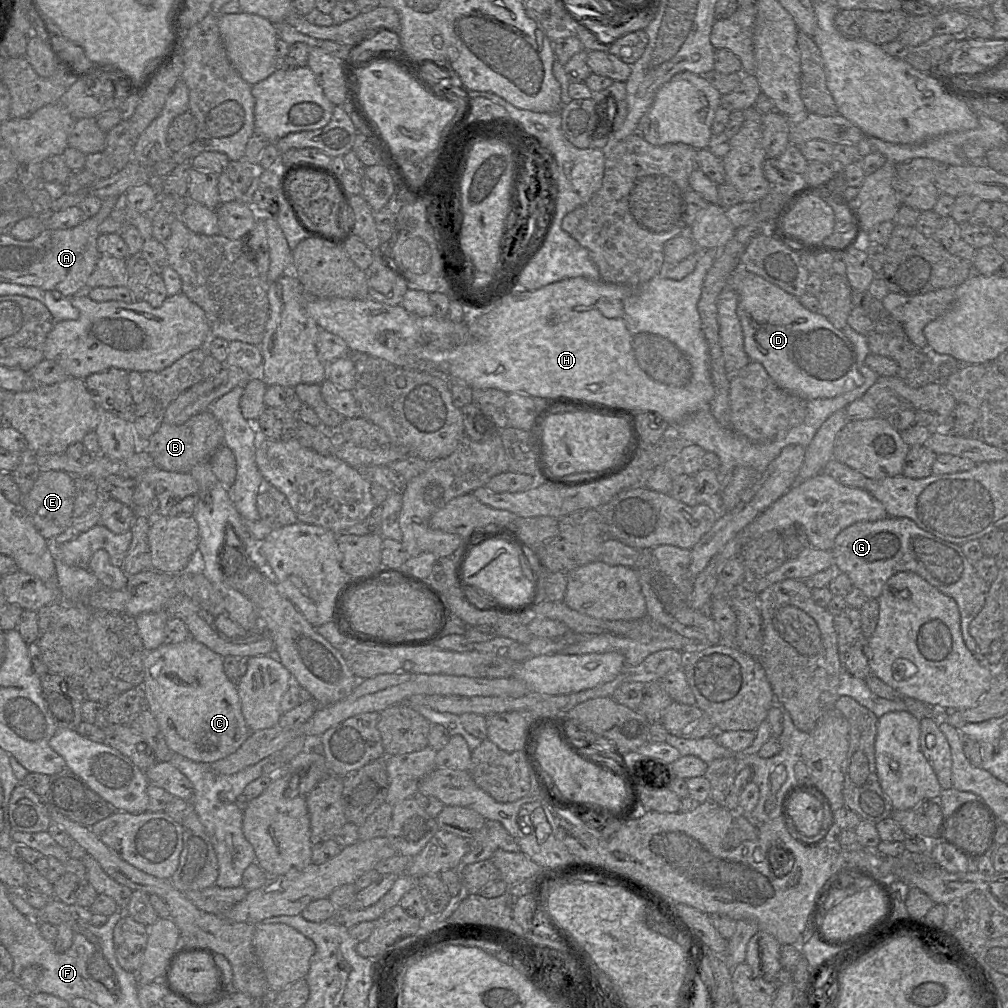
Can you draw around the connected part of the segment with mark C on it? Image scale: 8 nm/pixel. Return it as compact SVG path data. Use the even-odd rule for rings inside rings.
M193 638L181 643L166 641L146 652L142 689L146 708L156 719L167 746L189 760L211 764L235 752L251 734L242 714L237 682L225 674L223 657Z

